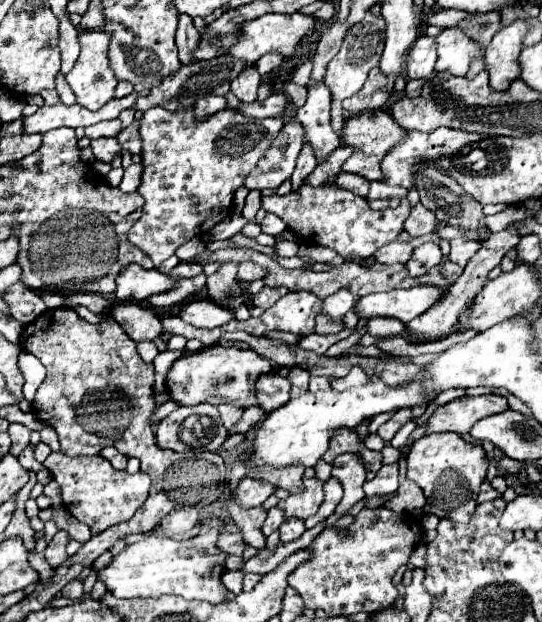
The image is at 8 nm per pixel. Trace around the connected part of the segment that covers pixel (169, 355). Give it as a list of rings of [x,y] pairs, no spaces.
[[[167,350],[167,352],[161,352],[157,354],[157,358],[153,360],[153,366],[155,366],[155,384],[157,384],[157,404],[169,400],[169,394],[165,390],[165,378],[167,378],[167,370],[171,368],[171,364],[181,358],[187,350]]]

